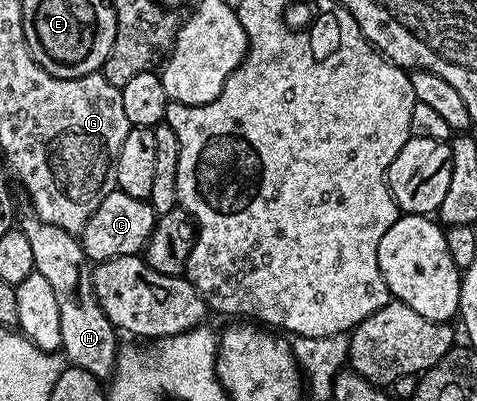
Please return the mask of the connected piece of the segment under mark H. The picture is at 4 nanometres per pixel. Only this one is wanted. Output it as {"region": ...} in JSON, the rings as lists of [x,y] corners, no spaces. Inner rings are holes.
{"region":[[[27,212],[20,222],[18,219],[17,226],[29,240],[35,273],[45,276],[45,281],[57,295],[57,308],[61,311],[61,350],[66,361],[77,368],[85,368],[85,372],[93,372],[95,378],[110,379],[115,373],[117,331],[93,292],[93,266],[85,256],[82,241],[76,235],[65,232],[65,228],[57,228],[57,224],[42,222],[33,212]]]}

